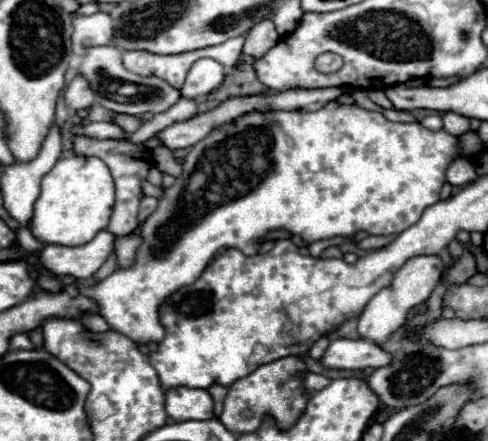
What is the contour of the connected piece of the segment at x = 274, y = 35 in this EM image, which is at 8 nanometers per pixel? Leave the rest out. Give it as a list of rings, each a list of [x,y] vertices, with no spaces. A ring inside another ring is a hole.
[[[265,19],[261,23],[257,23],[249,33],[247,33],[247,41],[242,52],[253,56],[255,59],[265,55],[277,41],[280,40],[275,26],[270,19]]]

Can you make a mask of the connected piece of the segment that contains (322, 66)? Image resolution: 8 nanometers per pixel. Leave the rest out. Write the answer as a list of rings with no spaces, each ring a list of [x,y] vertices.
[[[323,53],[317,57],[317,69],[325,71],[325,73],[333,73],[341,67],[341,57],[339,55],[331,55],[331,53]]]

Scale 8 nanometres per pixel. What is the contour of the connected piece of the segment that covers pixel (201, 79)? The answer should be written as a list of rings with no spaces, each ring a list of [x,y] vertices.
[[[199,59],[191,65],[187,79],[185,79],[183,87],[179,89],[181,97],[191,99],[191,101],[205,97],[211,91],[215,91],[223,83],[225,77],[227,77],[227,69],[223,65],[219,65],[217,61],[211,61],[211,59]]]

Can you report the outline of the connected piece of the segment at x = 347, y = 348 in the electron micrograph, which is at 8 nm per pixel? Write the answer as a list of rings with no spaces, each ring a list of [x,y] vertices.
[[[333,339],[319,359],[327,369],[377,369],[387,365],[387,361],[391,361],[389,353],[363,339]]]

